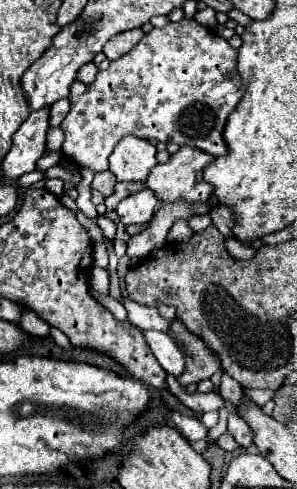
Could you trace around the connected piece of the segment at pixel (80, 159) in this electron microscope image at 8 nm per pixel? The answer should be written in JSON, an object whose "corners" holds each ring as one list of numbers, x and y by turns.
{"corners":[[181,19,177,23,169,23,163,29,153,29,147,33,127,55,111,61,109,69,99,71,97,79,91,85,85,85,81,81,75,81,71,85,71,109,61,123,61,129,65,133,61,153,65,157,71,157,79,167,101,173,109,165,107,159,121,137,135,135,139,139,157,139,161,143,175,143,179,147,187,145,213,157,223,157,227,153,223,127,241,97,243,81,237,73,237,51,231,49,223,37,199,25,195,19]]}

